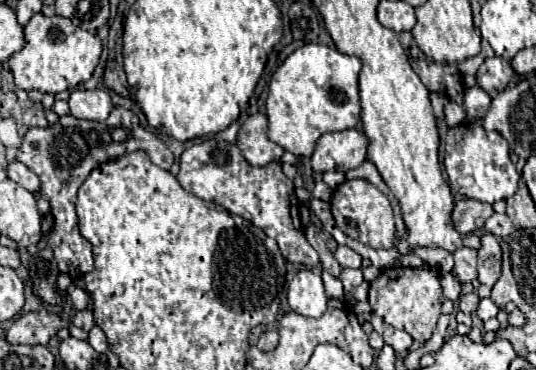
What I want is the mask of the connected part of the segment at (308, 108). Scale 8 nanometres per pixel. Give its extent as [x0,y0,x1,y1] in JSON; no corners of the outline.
[267,44,361,158]

